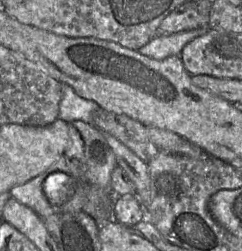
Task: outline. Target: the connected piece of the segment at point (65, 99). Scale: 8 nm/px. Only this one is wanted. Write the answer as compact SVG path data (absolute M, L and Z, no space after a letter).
M62 83L58 118L67 123L80 120L91 124L93 113L99 108L96 102L79 96L71 86Z

